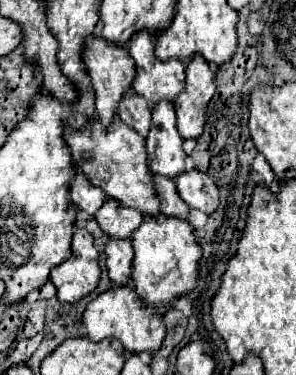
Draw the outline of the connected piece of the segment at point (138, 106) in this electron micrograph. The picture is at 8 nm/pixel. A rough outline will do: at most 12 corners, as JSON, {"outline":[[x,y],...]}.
{"outline":[[133,88],[125,90],[119,118],[147,136],[149,102]]}

